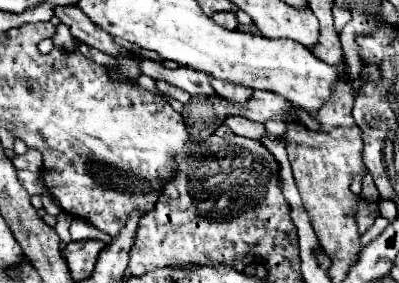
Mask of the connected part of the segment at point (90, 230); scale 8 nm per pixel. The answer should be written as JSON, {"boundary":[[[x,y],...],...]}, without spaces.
{"boundary":[[[72,220],[72,224],[70,224],[70,236],[72,236],[72,240],[100,238],[100,240],[104,240],[106,244],[110,244],[110,240],[112,240],[108,234],[100,232],[100,230],[98,230],[98,228],[94,228],[92,224],[88,224],[86,220]]]}

